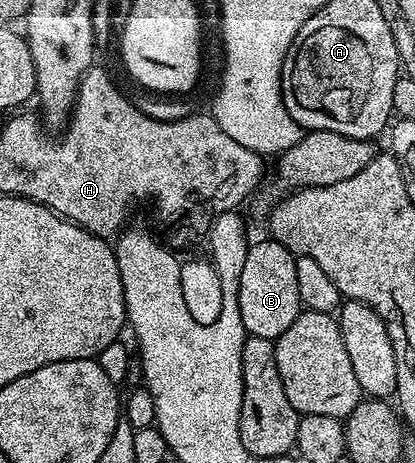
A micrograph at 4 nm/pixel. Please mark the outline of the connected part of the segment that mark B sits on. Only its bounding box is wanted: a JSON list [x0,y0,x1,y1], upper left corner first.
[237,238,303,341]

